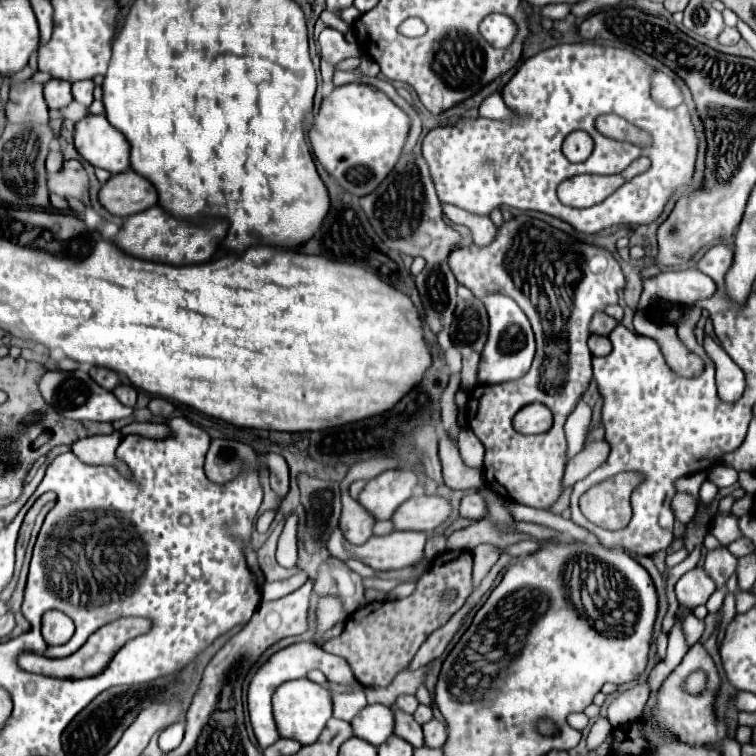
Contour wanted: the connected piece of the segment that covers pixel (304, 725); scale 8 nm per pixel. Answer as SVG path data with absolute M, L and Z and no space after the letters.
M294 679L294 681L286 681L282 683L272 697L272 715L278 727L280 737L288 737L288 739L296 739L302 745L314 743L322 729L326 727L326 721L332 717L332 701L330 701L330 693L326 687L312 683L308 679Z

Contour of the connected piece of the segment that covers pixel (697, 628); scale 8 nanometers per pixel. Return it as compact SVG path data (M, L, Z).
M676 613L676 619L682 621L682 633L686 637L686 643L692 647L694 643L700 641L702 633L704 633L704 621L696 619L694 613L686 613L686 615L680 615Z

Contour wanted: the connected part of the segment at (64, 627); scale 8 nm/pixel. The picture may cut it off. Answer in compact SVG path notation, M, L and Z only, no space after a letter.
M46 611L42 615L42 637L48 645L62 645L74 635L74 623L62 611Z

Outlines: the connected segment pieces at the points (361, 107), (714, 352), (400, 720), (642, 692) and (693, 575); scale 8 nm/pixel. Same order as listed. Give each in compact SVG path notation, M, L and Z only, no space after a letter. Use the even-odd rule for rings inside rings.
M352 82L336 87L322 99L308 131L312 149L322 167L352 195L372 193L396 165L410 129L408 115L380 89Z
M705 334L704 348L716 369L716 385L722 401L736 401L744 391L744 373L710 336Z
M392 707L394 711L394 735L406 739L412 747L422 747L424 745L424 737L422 737L422 729L420 725L414 721L412 715Z
M638 683L636 687L620 693L608 707L608 719L610 719L612 727L638 721L646 701L648 701L648 685L646 683Z
M696 567L678 579L674 591L680 607L686 607L692 611L710 599L710 595L716 591L716 585L714 581L710 581L710 577L706 577L704 569Z

